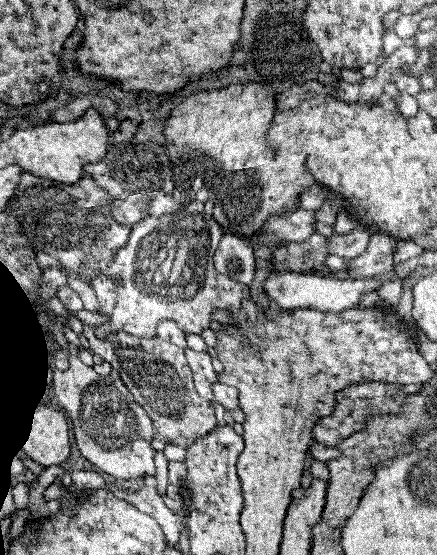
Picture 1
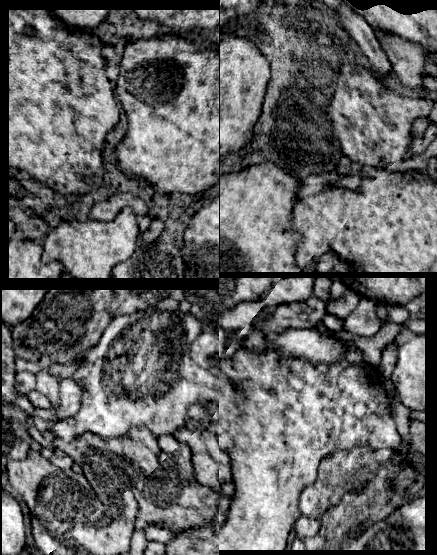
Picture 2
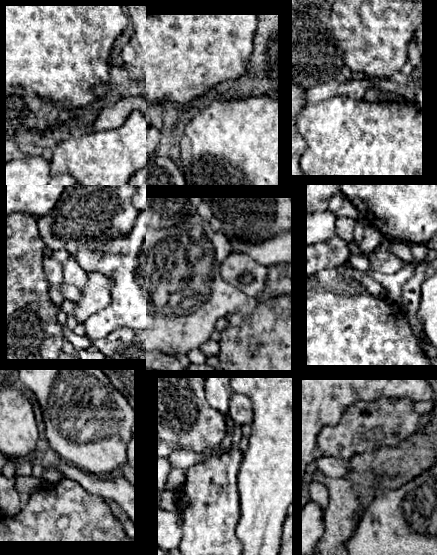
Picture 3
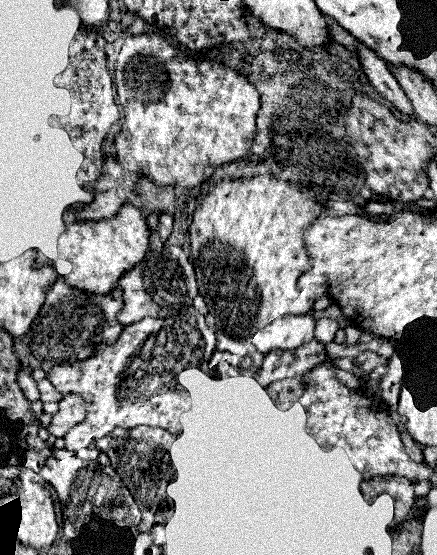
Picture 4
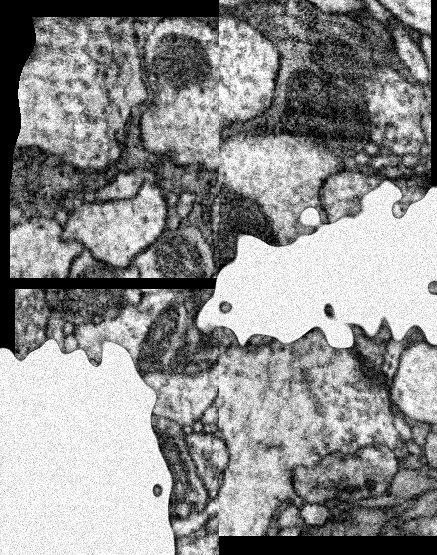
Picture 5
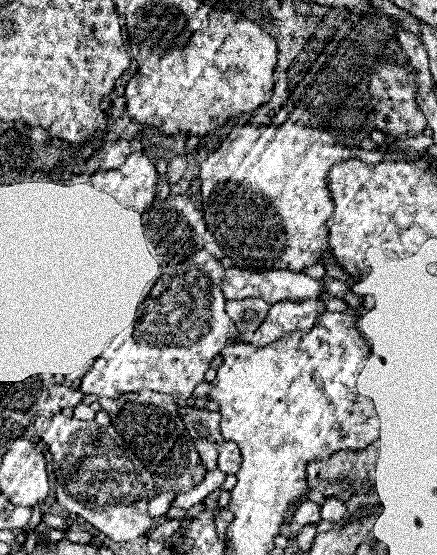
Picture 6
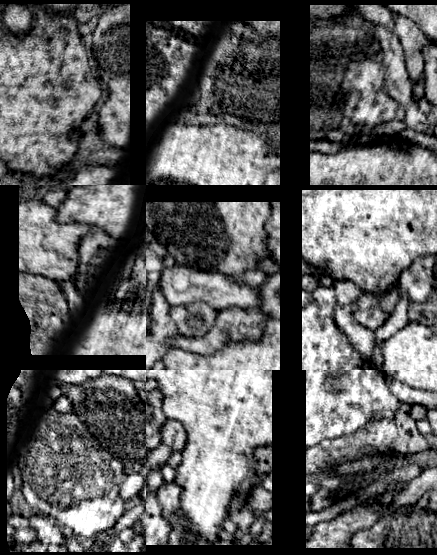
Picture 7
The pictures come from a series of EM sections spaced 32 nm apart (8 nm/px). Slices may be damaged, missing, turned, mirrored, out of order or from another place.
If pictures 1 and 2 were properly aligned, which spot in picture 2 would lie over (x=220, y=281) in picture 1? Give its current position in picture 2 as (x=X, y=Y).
(x=200, y=375)

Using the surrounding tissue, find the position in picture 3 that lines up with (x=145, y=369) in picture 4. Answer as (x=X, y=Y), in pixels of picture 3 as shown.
(x=153, y=280)

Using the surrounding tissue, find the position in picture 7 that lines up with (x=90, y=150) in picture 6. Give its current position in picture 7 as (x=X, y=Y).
(x=54, y=180)

